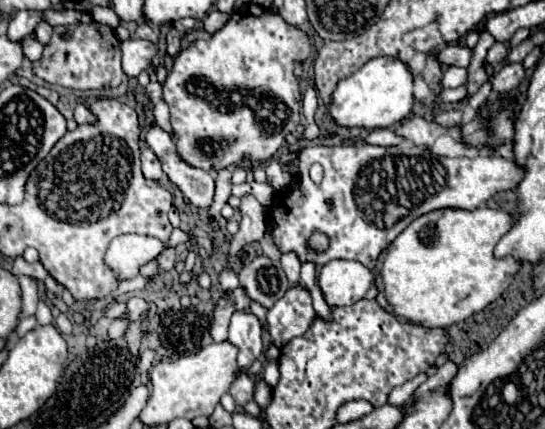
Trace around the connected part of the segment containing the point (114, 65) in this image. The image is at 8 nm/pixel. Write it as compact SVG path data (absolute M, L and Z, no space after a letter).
M73 23L53 27L51 41L43 45L43 57L33 63L33 75L51 85L89 91L103 87L119 87L125 79L121 69L121 51L115 29L103 23Z

